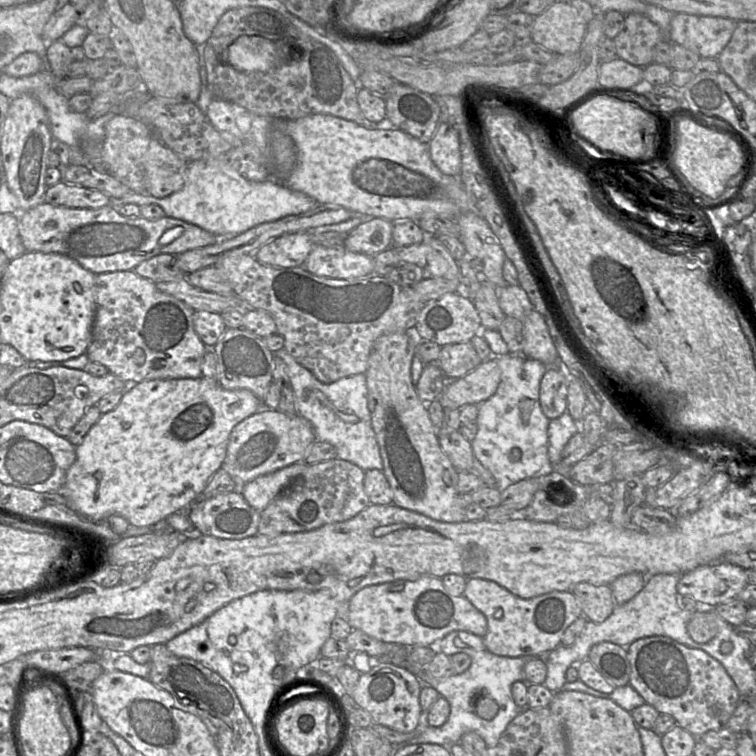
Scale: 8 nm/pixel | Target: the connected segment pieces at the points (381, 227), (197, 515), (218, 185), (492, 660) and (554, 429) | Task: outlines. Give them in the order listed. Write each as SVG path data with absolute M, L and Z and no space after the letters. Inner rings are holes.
M374 218L351 230L344 244L352 252L375 256L392 245L392 231L392 219Z
M235 490L193 502L188 507L187 516L193 524L196 534L237 540L258 534L261 512L252 508L240 491Z
M201 160L188 163L187 177L179 191L164 198L130 192L121 198L111 199L111 206L125 204L158 205L166 216L199 226L219 239L234 237L265 222L305 213L319 205L314 198L292 190L278 179L270 177L263 182L253 182L224 164Z
M453 633L445 641L440 641L437 644L437 650L447 656L465 653L471 658L471 665L467 670L448 678L435 678L430 674L427 666L411 666L406 661L406 657L399 654L389 652L385 655L375 656L379 658L380 663L391 663L413 673L423 685L429 685L436 689L439 695L447 699L450 704L450 715L442 726L429 726L425 729L419 729L418 726L415 737L408 744L431 743L449 747L459 743L466 732L473 731L483 738L488 748L493 748L497 745L508 724L520 713L521 708L512 697L511 687L516 681L524 681L524 665L536 656L507 657L495 655L486 648L483 637L480 636L478 636L478 640L464 638L469 640L472 645L472 648L465 648L465 643L460 640L462 638L462 636ZM478 694L480 694L479 697L489 697L498 704L499 710L493 719L485 720L476 715L475 697Z
M483 328L480 334L489 344L493 355L499 355L497 362L501 369L501 381L496 393L479 405L479 413L476 419L478 432L471 442L475 458L501 482L518 482L526 478L538 476L542 472L552 472L552 465L560 461L565 445L573 435L580 431L580 425L567 410L556 419L549 419L542 410L539 396L540 383L544 374L551 366L522 354L509 353L508 346L498 330ZM513 449L521 451L520 460L511 460L510 454Z

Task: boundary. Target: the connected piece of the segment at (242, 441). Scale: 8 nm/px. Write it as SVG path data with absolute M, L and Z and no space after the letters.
M261 408L233 428L221 467L239 488L259 476L304 461L315 441L313 426L305 418L298 414L285 414L278 409Z

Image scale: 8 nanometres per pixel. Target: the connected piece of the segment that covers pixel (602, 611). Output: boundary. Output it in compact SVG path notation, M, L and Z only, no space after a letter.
M582 582L576 584L571 592L581 607L582 615L588 621L595 623L605 621L616 606L609 585L595 586Z

